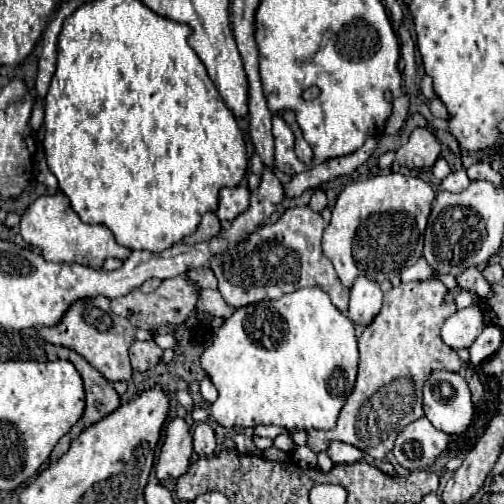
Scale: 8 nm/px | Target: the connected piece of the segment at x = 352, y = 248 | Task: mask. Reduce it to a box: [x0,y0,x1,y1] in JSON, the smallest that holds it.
[323,173,435,287]

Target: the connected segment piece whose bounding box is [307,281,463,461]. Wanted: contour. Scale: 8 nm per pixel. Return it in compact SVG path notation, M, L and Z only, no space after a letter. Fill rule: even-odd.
M413 281L413 283L401 283L399 287L391 287L385 293L383 299L383 307L381 313L365 327L365 331L359 337L359 373L357 373L357 381L355 387L351 391L351 395L347 397L337 425L331 431L309 431L307 433L307 445L315 451L321 453L327 449L325 441L343 441L349 445L355 445L357 449L361 449L365 455L369 455L375 461L383 461L385 455L391 451L395 437L399 435L399 431L419 419L423 415L423 407L421 407L421 387L427 381L429 373L433 369L447 369L447 371L459 371L463 367L461 359L457 357L457 353L447 347L441 337L439 337L439 329L443 325L443 321L453 315L457 311L457 307L453 303L445 303L449 291L445 291L445 285L439 281ZM397 379L409 379L413 385L391 385Z

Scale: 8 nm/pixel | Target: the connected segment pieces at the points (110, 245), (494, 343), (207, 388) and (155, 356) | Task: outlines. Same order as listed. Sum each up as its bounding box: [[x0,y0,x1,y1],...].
[[21,193,129,267],[469,325,503,367],[199,377,217,403],[129,341,163,371]]

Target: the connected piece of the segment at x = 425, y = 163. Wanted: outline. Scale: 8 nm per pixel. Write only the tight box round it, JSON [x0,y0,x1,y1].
[397,127,441,169]

